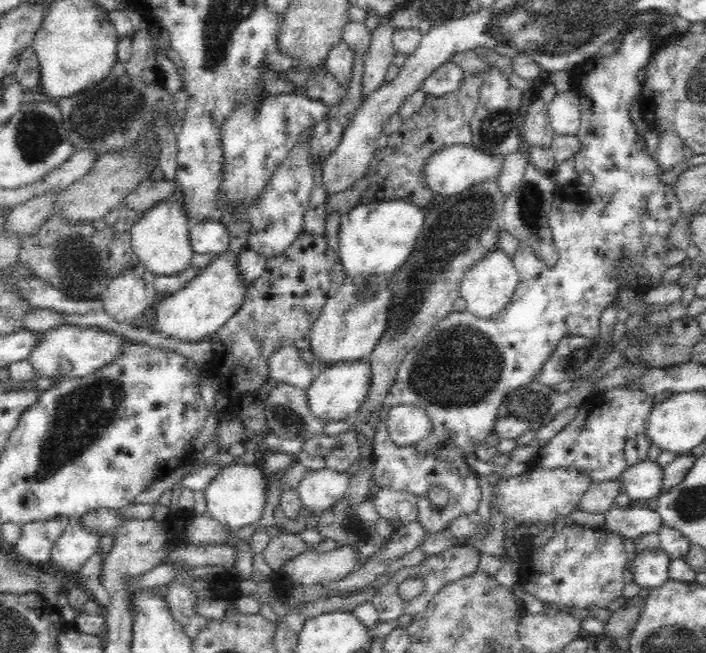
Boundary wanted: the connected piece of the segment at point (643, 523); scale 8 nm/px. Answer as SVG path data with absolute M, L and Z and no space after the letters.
M617 503L610 504L604 515L605 522L600 525L600 530L632 539L644 535L651 538L661 522L657 510L653 511L649 507L622 508Z

